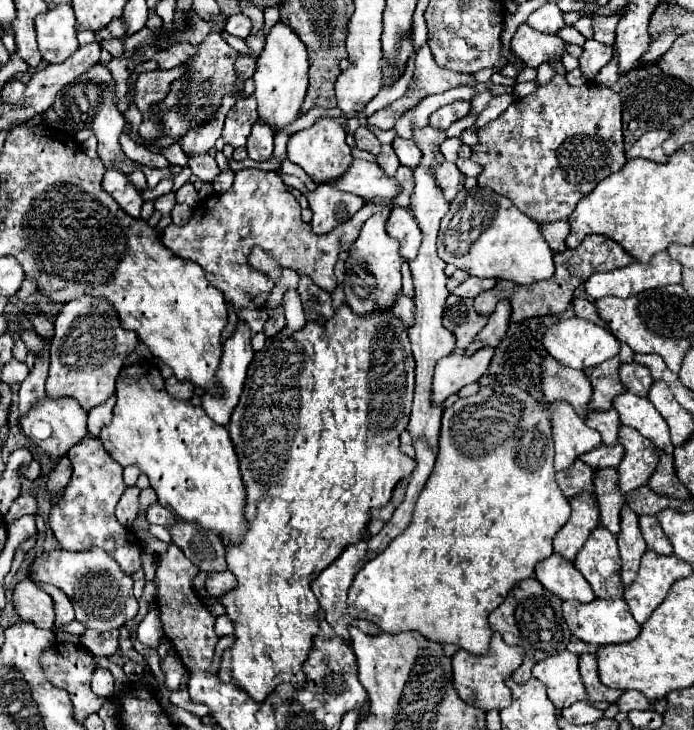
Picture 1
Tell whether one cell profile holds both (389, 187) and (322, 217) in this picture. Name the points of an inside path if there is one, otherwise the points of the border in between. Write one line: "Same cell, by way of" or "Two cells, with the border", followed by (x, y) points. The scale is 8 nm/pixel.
Two cells, with the border (330, 183), (330, 185), (337, 187), (343, 192), (356, 194), (358, 197), (363, 198), (366, 203)

